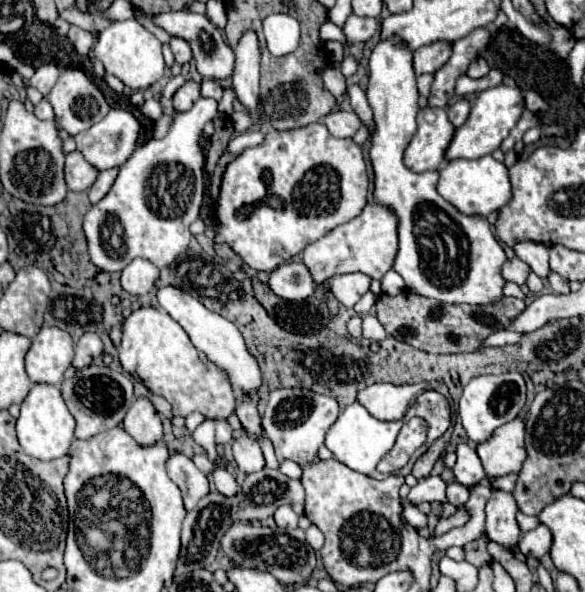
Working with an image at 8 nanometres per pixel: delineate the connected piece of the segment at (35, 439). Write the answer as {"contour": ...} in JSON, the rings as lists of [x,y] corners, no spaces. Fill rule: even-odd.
{"contour":[[[36,383],[30,393],[26,395],[26,399],[22,401],[20,407],[20,417],[16,421],[16,431],[18,431],[18,441],[22,445],[22,449],[42,461],[50,461],[56,457],[62,457],[68,453],[70,443],[74,441],[74,417],[70,415],[62,393],[56,385],[50,383]]]}

